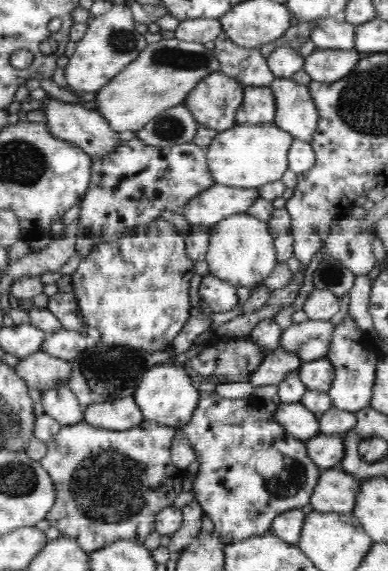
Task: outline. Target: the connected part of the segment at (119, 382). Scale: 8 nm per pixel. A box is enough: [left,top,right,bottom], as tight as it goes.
[67,343,176,408]

